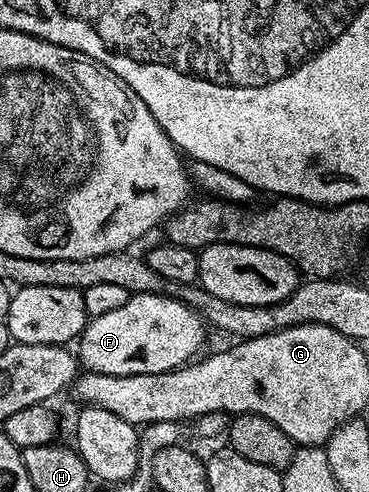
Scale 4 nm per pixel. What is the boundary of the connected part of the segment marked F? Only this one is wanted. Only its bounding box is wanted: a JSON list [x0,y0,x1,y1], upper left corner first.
[76,293,208,375]

